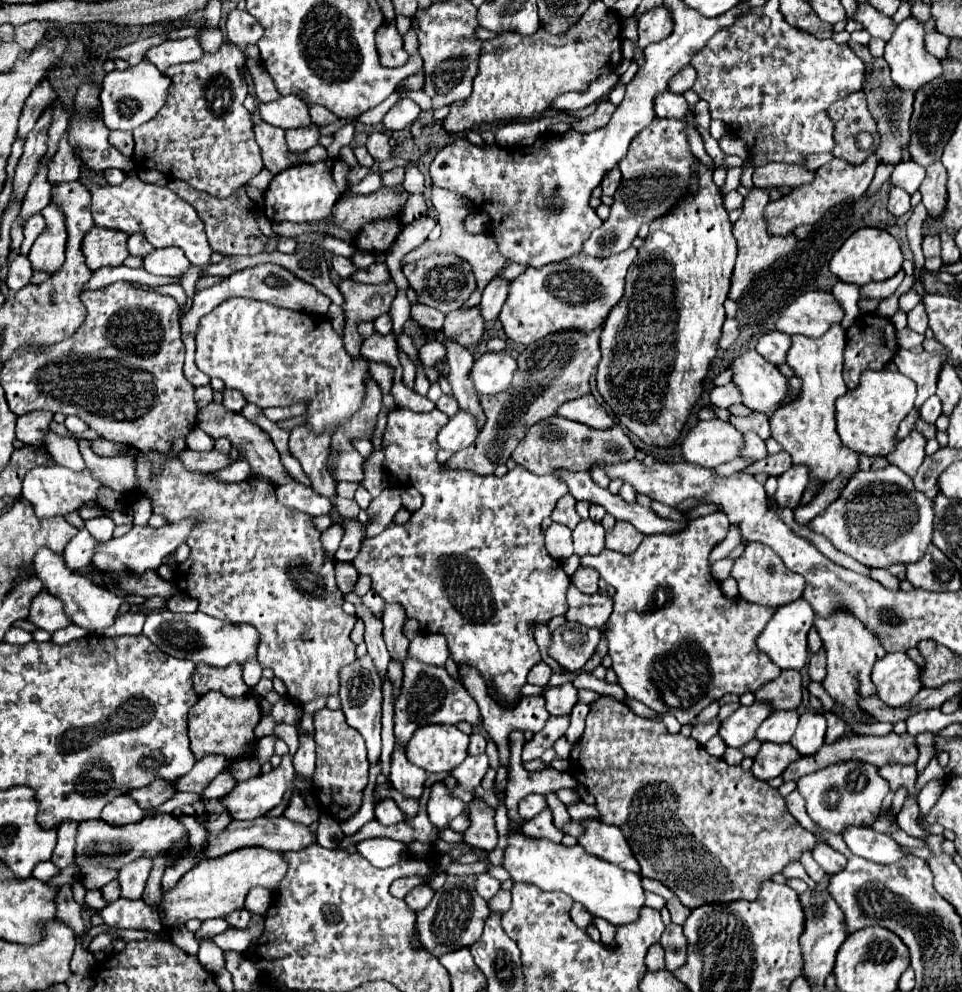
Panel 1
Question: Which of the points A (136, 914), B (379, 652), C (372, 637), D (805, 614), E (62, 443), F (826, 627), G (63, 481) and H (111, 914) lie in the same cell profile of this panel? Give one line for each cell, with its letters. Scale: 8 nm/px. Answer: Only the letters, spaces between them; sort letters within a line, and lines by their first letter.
A H
B C
D
E
F
G

